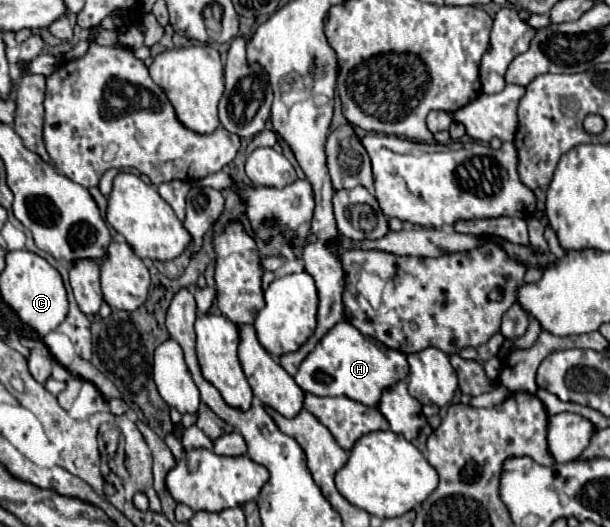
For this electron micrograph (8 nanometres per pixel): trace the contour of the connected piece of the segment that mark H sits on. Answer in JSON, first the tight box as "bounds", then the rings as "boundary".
{"bounds":[295,321,407,407],"boundary":[[[341,321],[305,357],[295,375],[295,383],[307,393],[343,395],[367,407],[375,407],[379,403],[381,391],[405,377],[407,377],[405,353],[389,349],[383,343],[361,335],[351,323]]]}

